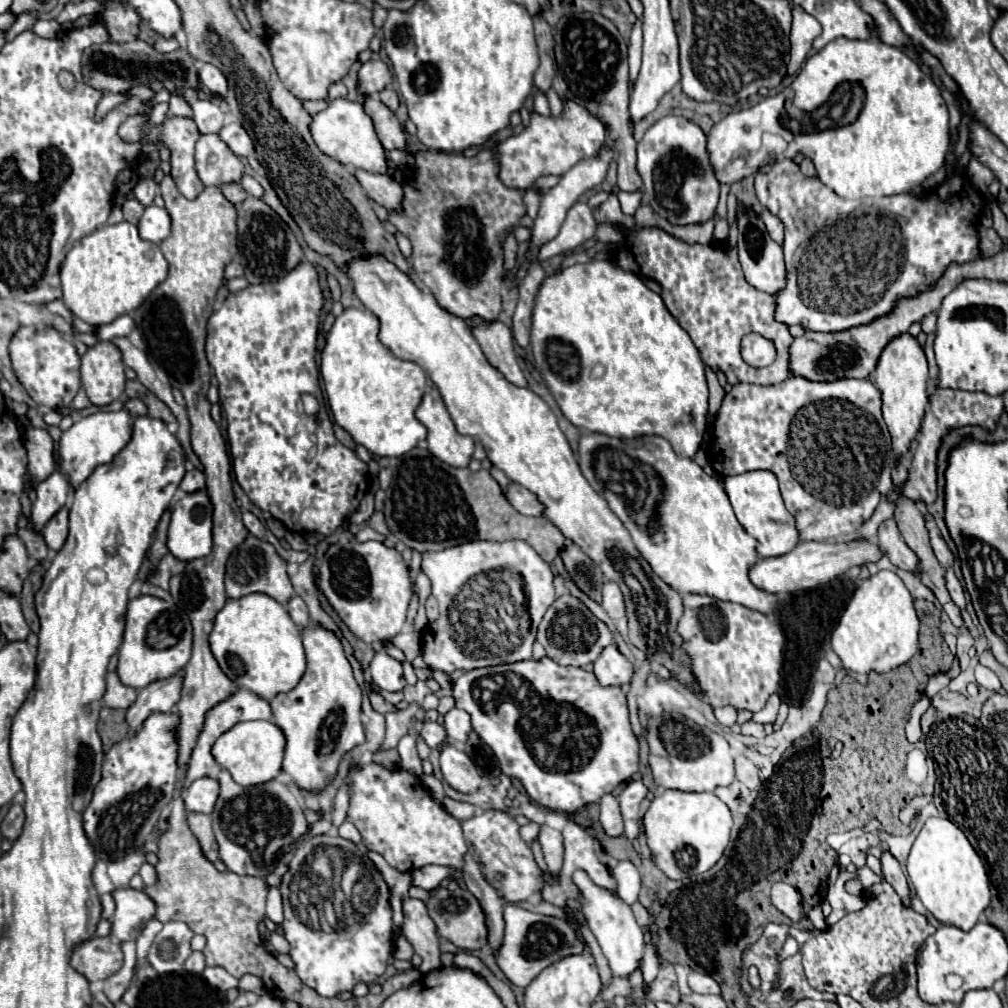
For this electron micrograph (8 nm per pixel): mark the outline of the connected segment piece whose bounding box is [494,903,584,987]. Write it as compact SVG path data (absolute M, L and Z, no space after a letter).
M514 903L504 905L504 921L506 921L506 931L504 931L504 941L494 953L496 965L502 969L502 973L508 977L510 983L518 987L526 987L544 967L556 963L558 959L580 953L582 943L576 939L574 931L558 917L546 917L538 915L532 911L526 911Z

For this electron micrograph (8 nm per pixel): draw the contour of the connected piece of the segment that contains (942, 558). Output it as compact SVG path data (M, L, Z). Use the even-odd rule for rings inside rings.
M928 513L928 515L924 515L924 521L926 521L926 529L930 531L930 545L932 545L932 551L934 551L936 559L940 561L942 567L950 567L954 557L952 557L952 553L948 551L948 547L946 547L942 535L940 535L936 523L934 523L934 517Z

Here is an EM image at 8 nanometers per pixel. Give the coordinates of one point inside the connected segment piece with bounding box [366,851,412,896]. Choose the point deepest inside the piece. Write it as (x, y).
(397, 881)

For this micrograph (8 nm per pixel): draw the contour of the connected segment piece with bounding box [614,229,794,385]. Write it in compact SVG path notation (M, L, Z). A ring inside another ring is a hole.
M640 229L630 233L616 251L614 263L622 269L648 277L660 283L662 299L668 311L688 331L694 345L698 347L706 365L714 371L722 369L728 383L756 383L772 385L790 377L788 371L788 347L794 341L788 327L774 321L774 297L754 289L740 269L736 251L726 251L720 245L686 245L660 229ZM676 277L684 277L682 285L676 287ZM680 289L680 307L678 307ZM748 333L758 333L772 341L776 347L776 359L768 367L750 367L740 357L740 339Z

